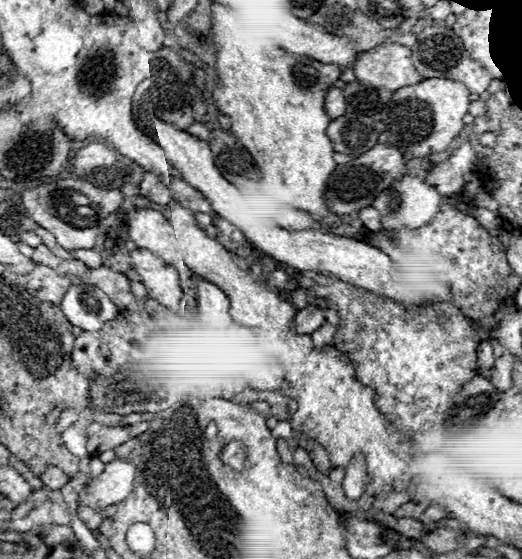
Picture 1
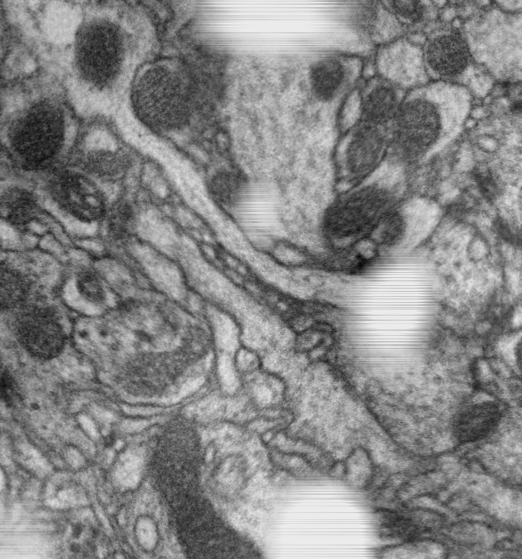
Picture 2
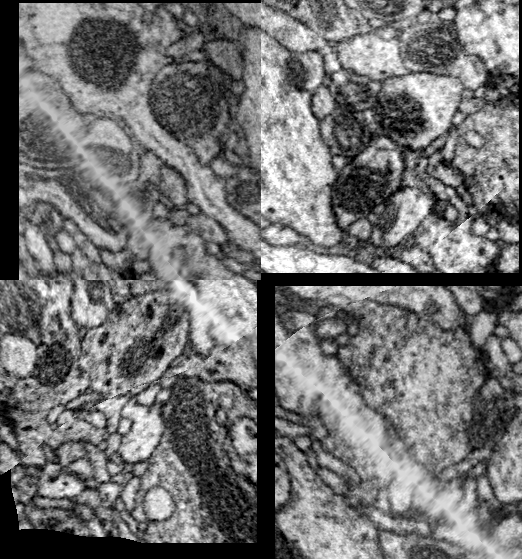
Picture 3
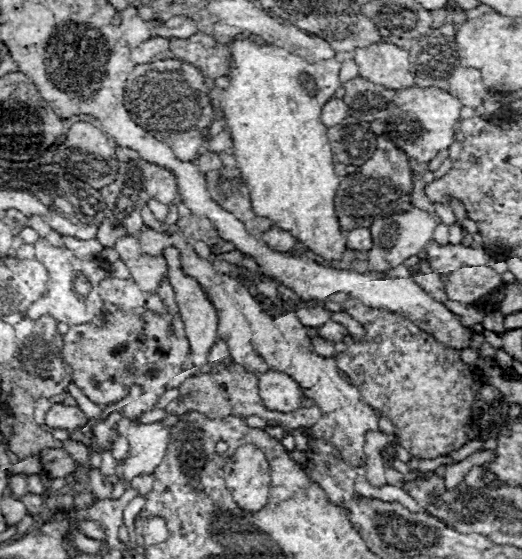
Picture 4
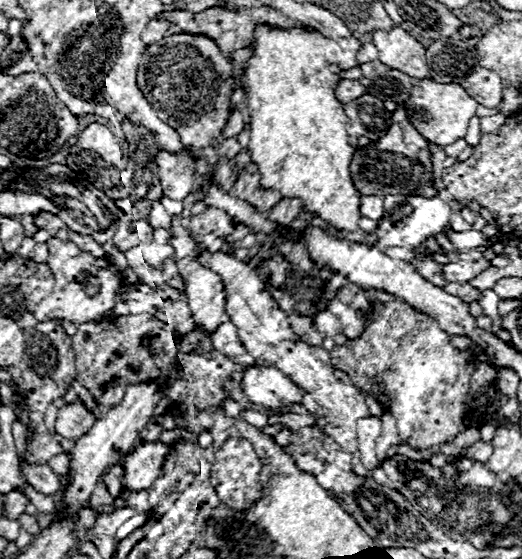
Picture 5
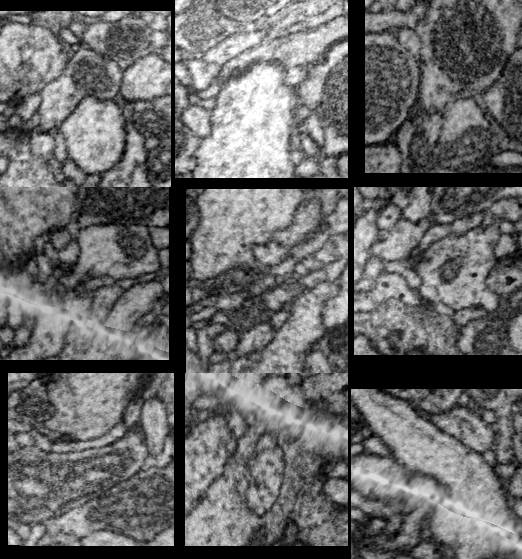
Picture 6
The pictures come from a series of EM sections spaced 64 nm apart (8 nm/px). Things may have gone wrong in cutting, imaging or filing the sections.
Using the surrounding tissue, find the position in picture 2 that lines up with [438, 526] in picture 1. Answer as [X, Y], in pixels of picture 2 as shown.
[461, 519]

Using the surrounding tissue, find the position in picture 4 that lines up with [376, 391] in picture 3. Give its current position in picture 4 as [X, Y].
[373, 393]

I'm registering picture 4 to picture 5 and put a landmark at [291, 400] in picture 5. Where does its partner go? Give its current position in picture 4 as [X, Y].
[302, 408]

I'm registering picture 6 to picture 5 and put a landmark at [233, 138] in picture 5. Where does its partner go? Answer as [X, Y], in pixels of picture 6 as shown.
[308, 156]

